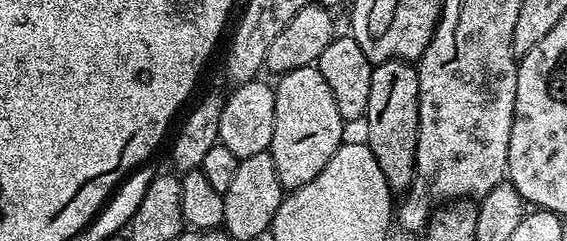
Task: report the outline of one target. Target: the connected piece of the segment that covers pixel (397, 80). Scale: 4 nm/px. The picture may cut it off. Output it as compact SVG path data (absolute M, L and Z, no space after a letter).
M381 62L373 65L370 76L370 104L366 115L368 122L368 147L374 153L374 158L386 176L387 184L394 192L407 191L415 177L416 167L416 137L418 136L418 72L410 62Z

